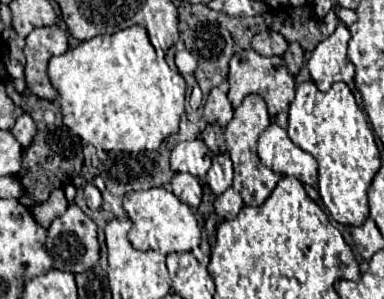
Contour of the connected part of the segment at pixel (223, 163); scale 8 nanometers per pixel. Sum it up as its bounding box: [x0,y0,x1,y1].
[206,155,232,195]

